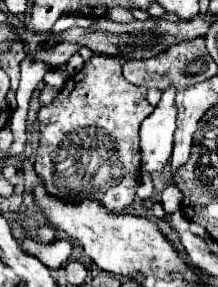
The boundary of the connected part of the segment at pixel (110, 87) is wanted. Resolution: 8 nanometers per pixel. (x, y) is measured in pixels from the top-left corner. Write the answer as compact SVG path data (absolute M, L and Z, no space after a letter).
M93 54L83 70L71 76L49 106L39 110L39 148L35 154L35 172L43 178L53 196L65 200L99 200L109 210L123 210L135 200L139 178L139 126L151 114L153 106L147 102L141 88L135 88L121 74L121 58Z

